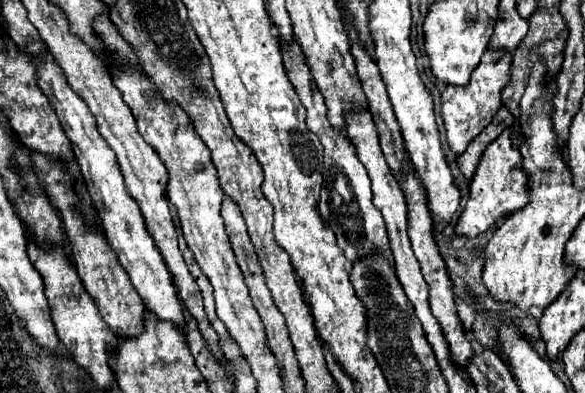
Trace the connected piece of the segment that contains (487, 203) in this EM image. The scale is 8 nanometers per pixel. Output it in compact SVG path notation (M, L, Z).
M500 135L486 147L484 155L480 157L476 173L470 181L470 199L458 219L456 233L476 237L494 225L500 217L518 211L518 207L524 207L524 203L528 203L528 173L522 167L522 155L512 145L510 135Z

